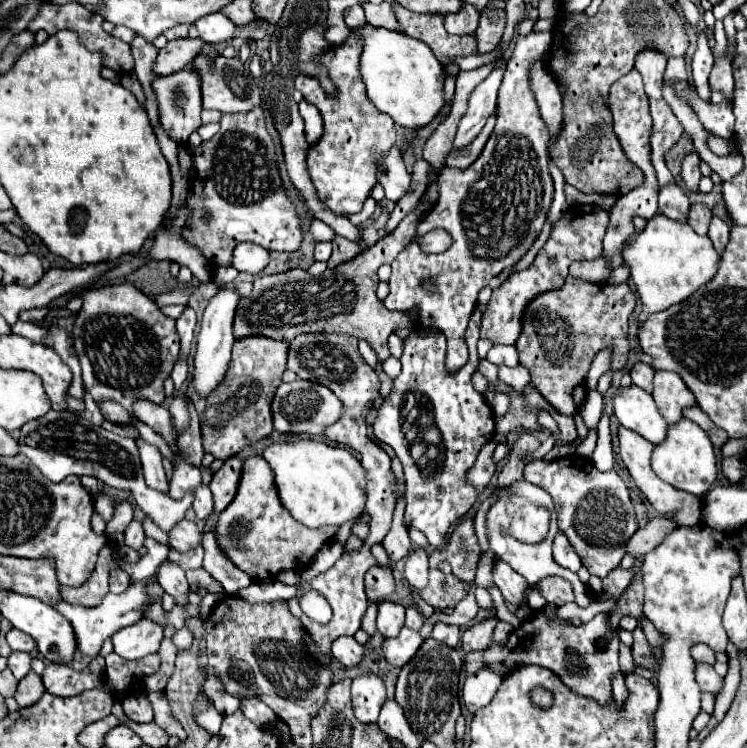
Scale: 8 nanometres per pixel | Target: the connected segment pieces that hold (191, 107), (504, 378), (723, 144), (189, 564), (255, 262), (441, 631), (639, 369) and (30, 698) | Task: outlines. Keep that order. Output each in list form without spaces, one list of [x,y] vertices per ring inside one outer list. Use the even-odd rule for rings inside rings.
[[[187,64],[183,70],[177,74],[169,76],[157,76],[155,78],[155,96],[157,96],[157,108],[159,108],[159,118],[161,126],[169,136],[183,144],[187,142],[189,134],[195,132],[201,126],[201,86],[199,86],[199,72]]]
[[[499,366],[499,370],[497,370],[497,378],[499,378],[501,382],[509,384],[509,386],[515,388],[515,390],[523,390],[523,388],[529,384],[529,380],[531,380],[529,370],[527,370],[525,366],[517,366],[517,368]]]
[[[709,134],[707,146],[709,146],[709,150],[715,152],[717,156],[725,156],[725,154],[731,152],[731,150],[729,150],[729,140],[725,140],[725,138],[721,138],[721,136],[715,136],[715,134]]]
[[[195,546],[195,550],[187,550],[187,552],[177,552],[177,550],[169,550],[167,556],[169,562],[175,562],[179,566],[183,566],[183,570],[193,570],[193,568],[201,568],[203,562],[203,546]]]
[[[241,242],[233,250],[233,266],[239,272],[247,272],[247,274],[257,276],[263,272],[263,268],[267,264],[269,264],[269,250],[263,250],[259,244]]]
[[[437,622],[431,636],[437,640],[437,642],[443,642],[447,644],[449,648],[457,648],[459,646],[459,640],[461,640],[461,628],[455,626],[455,624],[445,624],[445,622]]]
[[[637,362],[633,368],[631,368],[631,380],[635,386],[639,386],[641,390],[645,392],[653,392],[653,374],[655,370],[649,366],[649,364],[643,364],[643,362]]]
[[[31,670],[21,682],[19,682],[19,688],[15,692],[15,700],[21,708],[27,708],[31,704],[35,704],[45,692],[45,686],[41,682],[41,678]]]

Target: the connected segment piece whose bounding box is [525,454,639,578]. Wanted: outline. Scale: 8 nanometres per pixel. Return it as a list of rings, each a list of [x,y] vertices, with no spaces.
[[[571,454],[551,462],[537,460],[527,464],[525,480],[551,494],[559,516],[559,528],[569,538],[589,574],[605,578],[619,566],[625,556],[625,544],[639,528],[639,522],[635,518],[627,484],[615,470],[599,472],[589,458]]]

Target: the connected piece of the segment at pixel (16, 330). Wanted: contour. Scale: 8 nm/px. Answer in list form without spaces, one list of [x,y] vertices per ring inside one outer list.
[[[21,320],[11,326],[11,332],[13,332],[13,334],[19,334],[19,336],[23,336],[23,338],[29,338],[29,340],[33,340],[33,342],[41,342],[41,340],[47,336],[47,330],[45,330],[45,328],[39,328],[39,326],[35,326],[35,324],[21,322]]]

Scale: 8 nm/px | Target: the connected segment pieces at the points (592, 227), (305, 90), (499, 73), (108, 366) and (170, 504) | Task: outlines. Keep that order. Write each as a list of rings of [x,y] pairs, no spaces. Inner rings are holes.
[[[583,204],[569,208],[553,226],[549,240],[539,250],[537,258],[527,270],[511,272],[509,278],[493,290],[487,312],[483,314],[481,336],[489,338],[493,344],[515,344],[523,328],[523,310],[531,298],[545,294],[547,290],[559,290],[567,278],[569,264],[575,260],[593,260],[603,252],[603,236],[609,224],[609,212],[595,204]]]
[[[351,32],[343,44],[333,46],[331,52],[323,54],[323,66],[337,88],[335,99],[325,94],[317,78],[307,74],[299,74],[295,78],[295,88],[303,94],[303,98],[317,106],[317,110],[325,110],[325,132],[307,152],[307,170],[321,202],[339,216],[355,214],[363,208],[371,188],[377,184],[375,176],[379,160],[395,146],[395,122],[387,114],[381,114],[367,98],[363,78],[359,74],[361,48],[361,38]]]
[[[495,68],[469,96],[467,112],[463,114],[455,140],[453,140],[453,150],[463,150],[467,148],[483,130],[487,118],[495,112],[495,98],[503,80],[505,68]]]
[[[107,284],[81,292],[83,308],[71,330],[83,368],[83,384],[95,402],[115,400],[131,412],[137,398],[163,404],[163,380],[179,356],[175,320],[161,314],[151,298],[131,284]]]
[[[47,412],[43,418],[27,422],[21,428],[19,436],[19,452],[25,454],[51,482],[65,480],[67,476],[93,476],[101,480],[103,484],[127,490],[133,494],[137,506],[153,518],[153,522],[169,532],[179,520],[185,518],[185,512],[191,508],[193,494],[185,494],[181,500],[171,500],[167,494],[159,494],[157,490],[147,488],[141,472],[139,452],[135,446],[135,440],[121,438],[113,432],[107,432],[95,424],[91,424],[85,418],[75,418],[73,412]]]

